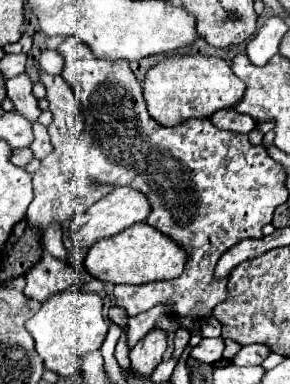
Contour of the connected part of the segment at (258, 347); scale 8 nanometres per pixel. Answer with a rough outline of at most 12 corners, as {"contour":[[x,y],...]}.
{"contour":[[264,344],[242,346],[232,358],[236,366],[256,366],[266,360]]}

